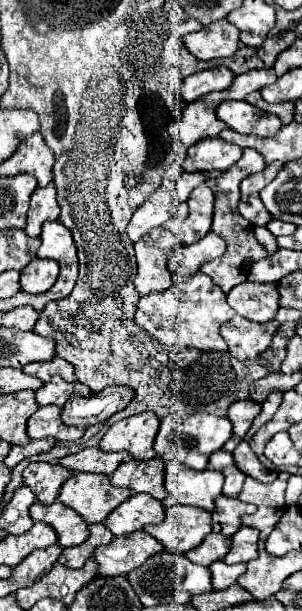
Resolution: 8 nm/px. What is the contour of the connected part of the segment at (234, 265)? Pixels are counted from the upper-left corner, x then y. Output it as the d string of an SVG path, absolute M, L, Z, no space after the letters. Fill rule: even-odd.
M244 149L242 159L240 159L238 163L234 163L234 167L230 167L228 171L224 171L220 177L206 181L208 187L212 187L214 197L216 197L212 231L226 241L228 249L226 249L226 255L222 255L222 257L218 257L218 259L214 259L214 261L210 261L210 263L204 263L204 265L200 267L200 271L206 273L206 275L210 275L212 281L214 281L224 293L228 293L234 285L244 283L246 277L248 277L250 265L252 265L254 261L266 257L264 247L262 247L262 245L256 241L256 237L254 237L254 227L238 213L240 181L242 181L244 177L248 177L248 175L252 175L252 173L260 173L260 171L264 171L264 169L266 169L266 161L262 159L262 155L260 155L258 151L254 151L254 149Z

